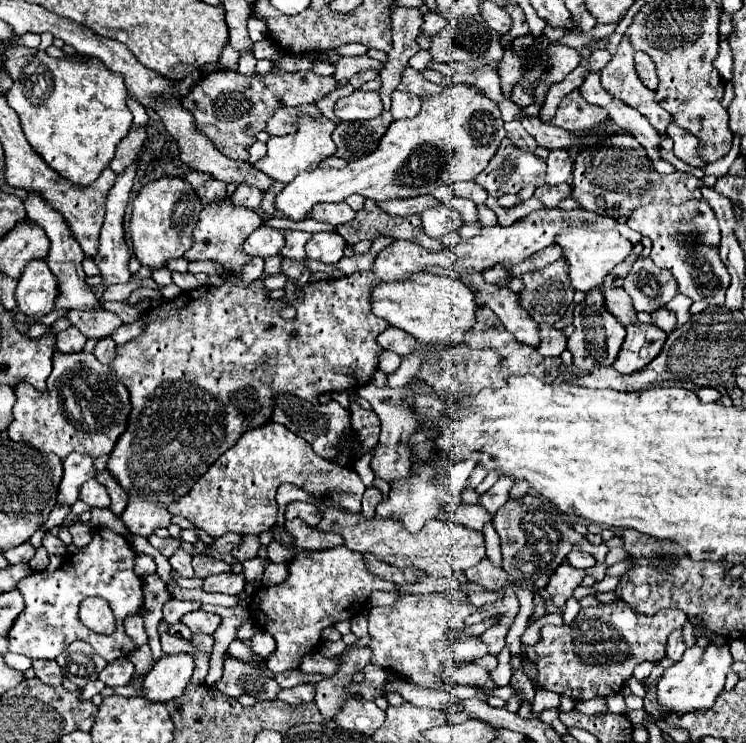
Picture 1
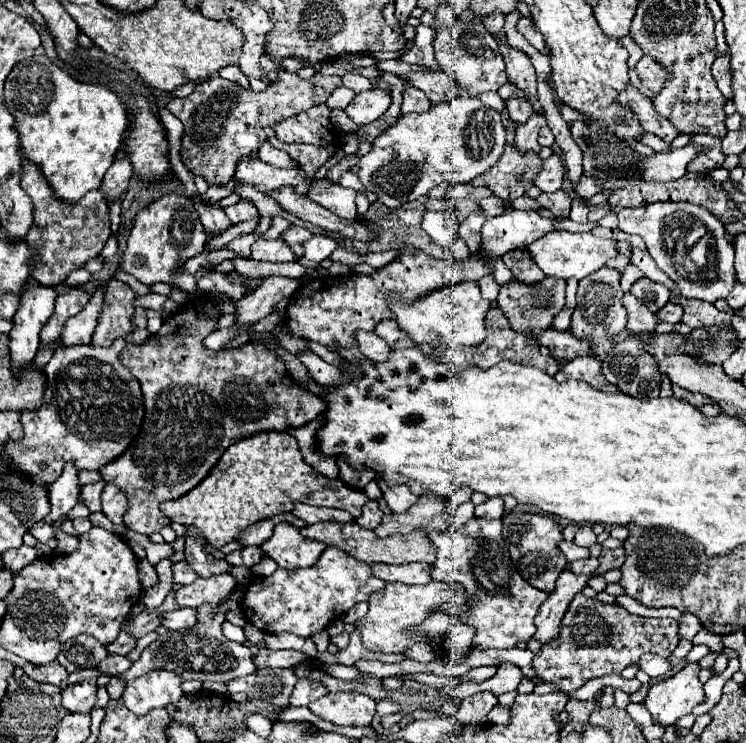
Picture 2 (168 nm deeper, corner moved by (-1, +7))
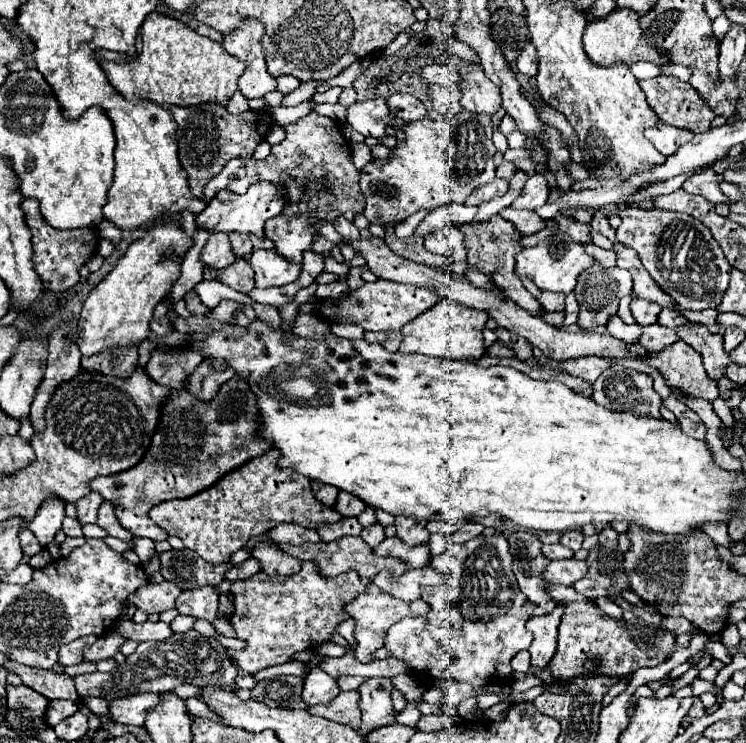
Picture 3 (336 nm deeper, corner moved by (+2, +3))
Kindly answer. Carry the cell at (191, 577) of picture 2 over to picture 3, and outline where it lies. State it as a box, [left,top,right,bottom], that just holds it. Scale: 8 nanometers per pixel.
[128,582,182,614]

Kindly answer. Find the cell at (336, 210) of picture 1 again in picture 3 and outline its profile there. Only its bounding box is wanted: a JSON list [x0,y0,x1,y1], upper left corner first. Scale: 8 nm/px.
[334,218,360,242]

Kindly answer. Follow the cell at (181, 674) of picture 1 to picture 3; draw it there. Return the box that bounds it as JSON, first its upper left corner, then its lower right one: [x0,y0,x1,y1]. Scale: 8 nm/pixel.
[110,694,160,726]

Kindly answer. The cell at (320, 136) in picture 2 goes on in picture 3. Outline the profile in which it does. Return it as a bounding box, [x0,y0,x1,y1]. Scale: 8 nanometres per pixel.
[204,110,365,264]

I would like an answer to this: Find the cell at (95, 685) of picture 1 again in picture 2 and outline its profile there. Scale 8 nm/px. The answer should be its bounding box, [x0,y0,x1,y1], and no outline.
[63,678,97,712]

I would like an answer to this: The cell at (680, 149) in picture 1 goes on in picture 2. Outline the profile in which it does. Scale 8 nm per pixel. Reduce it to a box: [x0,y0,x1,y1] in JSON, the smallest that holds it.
[687,134,725,172]

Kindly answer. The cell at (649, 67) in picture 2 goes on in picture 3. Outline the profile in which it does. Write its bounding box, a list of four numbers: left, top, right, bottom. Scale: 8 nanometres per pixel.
[640,76,716,132]

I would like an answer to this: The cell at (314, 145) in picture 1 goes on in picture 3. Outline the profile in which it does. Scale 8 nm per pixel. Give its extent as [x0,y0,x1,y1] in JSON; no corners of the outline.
[196,182,288,240]

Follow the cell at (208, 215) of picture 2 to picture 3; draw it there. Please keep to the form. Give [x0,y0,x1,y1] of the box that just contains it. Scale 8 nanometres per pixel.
[200,234,236,270]

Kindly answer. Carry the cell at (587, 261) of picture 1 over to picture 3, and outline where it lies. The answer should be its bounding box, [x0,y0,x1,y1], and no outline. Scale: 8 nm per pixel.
[516,232,594,296]

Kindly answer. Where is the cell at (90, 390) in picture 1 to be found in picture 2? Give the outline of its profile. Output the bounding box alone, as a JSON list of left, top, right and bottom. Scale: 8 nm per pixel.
[5,338,143,484]

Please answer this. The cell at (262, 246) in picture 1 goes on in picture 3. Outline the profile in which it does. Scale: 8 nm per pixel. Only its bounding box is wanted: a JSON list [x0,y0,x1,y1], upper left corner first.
[250,250,302,288]

